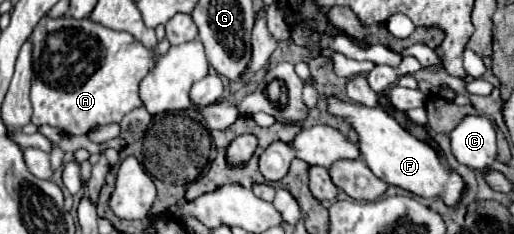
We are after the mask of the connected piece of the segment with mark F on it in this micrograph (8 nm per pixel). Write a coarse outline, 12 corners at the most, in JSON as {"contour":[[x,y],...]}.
{"contour":[[329,99],[385,183],[457,207],[467,187],[381,107]]}

